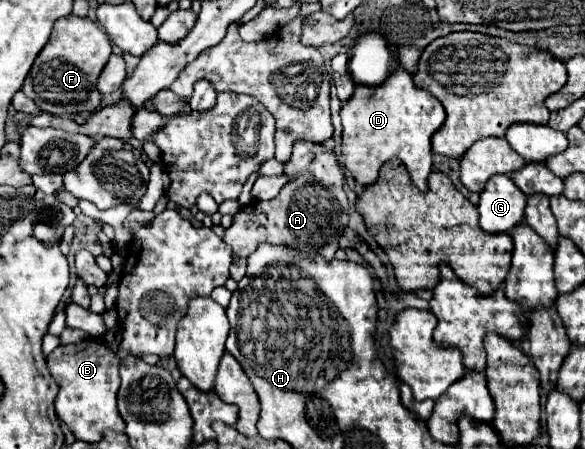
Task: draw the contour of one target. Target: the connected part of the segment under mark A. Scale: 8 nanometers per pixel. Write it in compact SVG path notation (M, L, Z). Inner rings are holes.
M300 140L296 142L292 158L284 164L284 168L288 174L296 174L296 180L288 182L274 200L244 206L234 216L232 226L224 232L222 240L230 244L234 252L230 278L236 282L246 276L248 256L258 248L258 244L268 242L300 250L320 248L338 240L348 226L348 200L342 188L342 166L338 164L334 152L324 150L320 144Z

